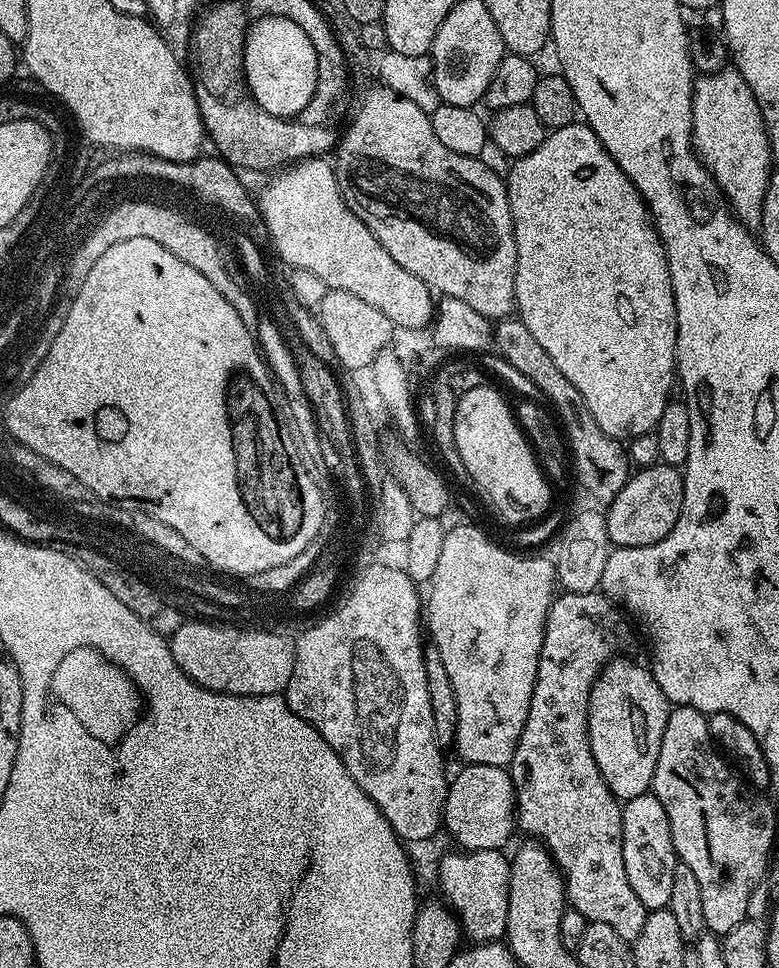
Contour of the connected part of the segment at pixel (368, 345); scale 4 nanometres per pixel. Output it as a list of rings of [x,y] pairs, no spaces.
[[[329,288],[326,298],[322,298],[318,309],[320,328],[336,355],[336,360],[344,368],[356,372],[359,368],[371,369],[375,356],[392,344],[394,325],[382,310],[370,306],[370,302],[362,302],[358,294],[350,294],[346,290]]]

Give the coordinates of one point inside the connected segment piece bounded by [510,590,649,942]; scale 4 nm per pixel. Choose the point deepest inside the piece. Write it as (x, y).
(562, 800)

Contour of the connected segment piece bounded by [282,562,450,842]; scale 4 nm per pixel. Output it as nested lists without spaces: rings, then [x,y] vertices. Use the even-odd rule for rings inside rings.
[[[381,562],[377,567],[372,567],[368,576],[364,576],[364,580],[360,580],[360,584],[356,584],[356,592],[352,592],[352,600],[348,600],[344,608],[328,623],[321,624],[316,631],[308,632],[303,640],[300,640],[300,656],[296,656],[296,676],[292,676],[292,689],[284,689],[282,695],[288,701],[290,710],[294,710],[294,714],[298,714],[298,718],[302,718],[306,722],[310,722],[310,726],[314,726],[314,730],[318,730],[322,734],[322,738],[326,738],[326,742],[338,754],[338,758],[342,758],[342,762],[346,766],[346,770],[354,778],[354,782],[358,782],[358,786],[362,786],[362,790],[373,802],[375,802],[382,814],[386,818],[386,822],[390,822],[390,826],[396,831],[396,835],[401,841],[408,840],[428,840],[436,831],[441,831],[442,821],[444,819],[444,803],[448,797],[449,777],[444,777],[444,756],[442,748],[436,743],[434,730],[434,717],[431,713],[430,695],[427,689],[426,666],[424,665],[424,649],[425,641],[420,641],[420,632],[422,636],[422,596],[418,593],[418,585],[410,579],[408,573],[403,567],[396,566],[391,568],[387,562]]]

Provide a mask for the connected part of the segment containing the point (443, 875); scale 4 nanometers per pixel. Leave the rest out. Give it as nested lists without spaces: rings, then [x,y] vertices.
[[[455,850],[440,860],[440,892],[459,920],[463,935],[478,944],[500,942],[506,936],[510,860],[500,850]]]

